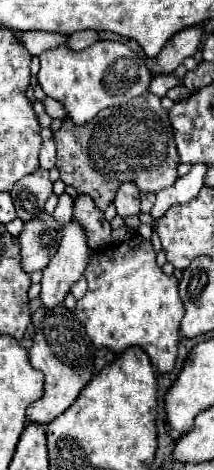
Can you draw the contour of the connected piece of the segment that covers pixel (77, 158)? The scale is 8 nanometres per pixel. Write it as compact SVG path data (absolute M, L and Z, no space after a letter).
M152 92L128 100L124 106L106 108L84 126L74 126L66 118L62 128L54 132L54 142L58 148L56 168L60 170L60 180L76 188L80 196L90 196L100 212L114 202L122 182L134 182L140 192L160 192L170 188L178 178L176 168L180 158L168 110Z

